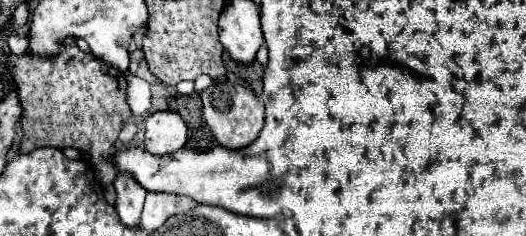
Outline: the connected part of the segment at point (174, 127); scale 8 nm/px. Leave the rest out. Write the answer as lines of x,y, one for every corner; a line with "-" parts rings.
156,111
146,119
144,147
152,155
170,155
186,145
188,125
174,111

